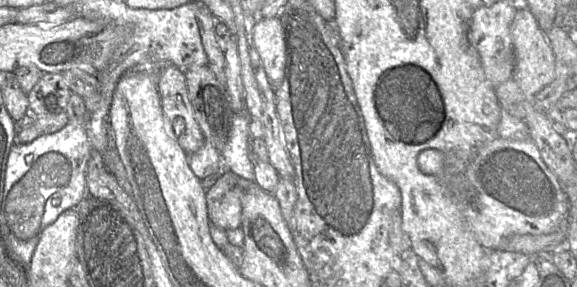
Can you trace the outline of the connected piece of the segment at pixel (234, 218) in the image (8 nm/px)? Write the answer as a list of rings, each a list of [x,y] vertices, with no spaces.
[[[225,171],[206,189],[206,204],[210,223],[228,231],[240,226],[242,197],[255,178],[247,180]]]

